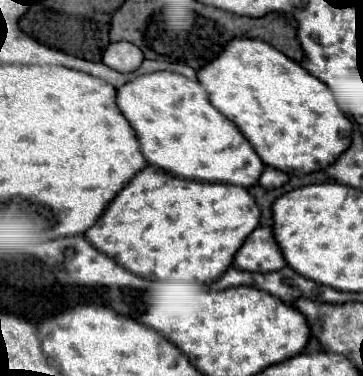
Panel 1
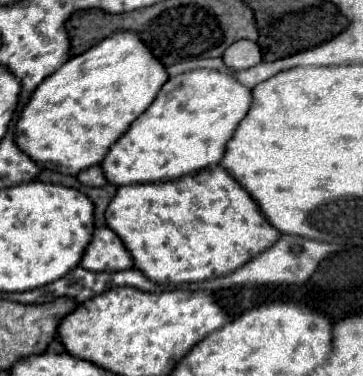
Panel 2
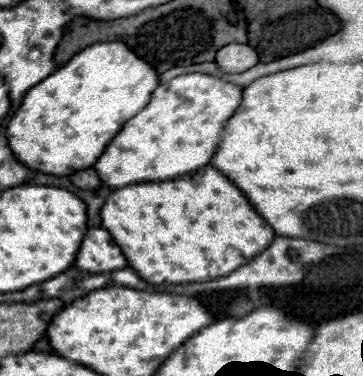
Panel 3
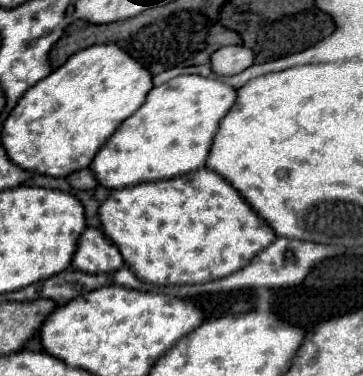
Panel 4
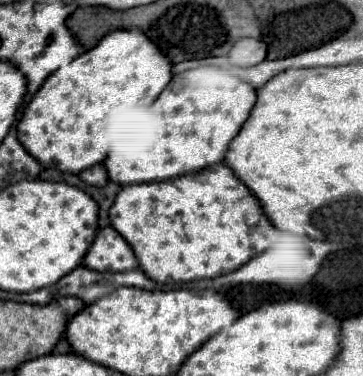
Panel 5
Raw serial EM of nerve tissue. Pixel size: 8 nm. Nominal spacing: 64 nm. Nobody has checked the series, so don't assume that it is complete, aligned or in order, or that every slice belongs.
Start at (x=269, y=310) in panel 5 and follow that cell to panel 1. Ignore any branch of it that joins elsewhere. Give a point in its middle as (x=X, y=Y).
(x=113, y=359)

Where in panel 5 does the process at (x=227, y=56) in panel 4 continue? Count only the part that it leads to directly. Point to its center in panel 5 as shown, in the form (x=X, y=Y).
(x=247, y=52)

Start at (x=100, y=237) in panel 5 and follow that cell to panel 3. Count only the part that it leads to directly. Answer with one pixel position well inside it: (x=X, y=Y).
(x=100, y=254)

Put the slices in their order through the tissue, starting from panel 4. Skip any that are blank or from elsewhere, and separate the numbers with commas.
4, 3, 1, 2, 5

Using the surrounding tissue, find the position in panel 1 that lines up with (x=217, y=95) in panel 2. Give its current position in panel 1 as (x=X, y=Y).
(x=145, y=95)

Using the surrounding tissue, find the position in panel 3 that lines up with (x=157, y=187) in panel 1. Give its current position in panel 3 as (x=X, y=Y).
(x=205, y=187)

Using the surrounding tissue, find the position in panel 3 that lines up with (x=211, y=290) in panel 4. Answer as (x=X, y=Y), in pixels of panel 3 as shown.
(x=211, y=290)

